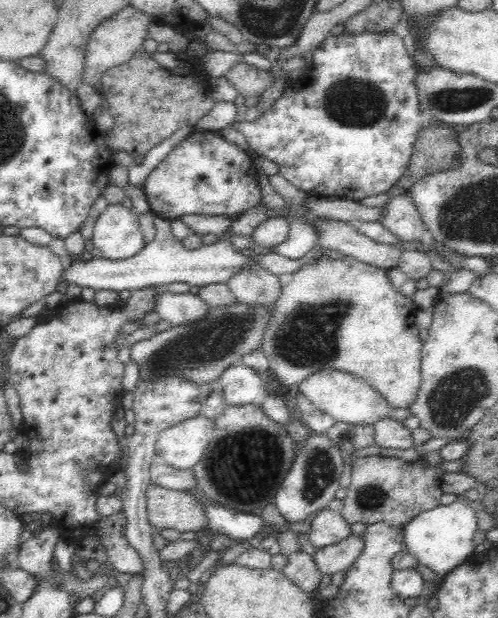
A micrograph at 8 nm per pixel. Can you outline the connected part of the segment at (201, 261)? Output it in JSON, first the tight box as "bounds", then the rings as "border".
{"bounds":[59,204,269,293],"border":[[[263,204],[247,210],[242,216],[232,220],[231,225],[221,236],[219,235],[216,242],[194,249],[185,248],[182,241],[171,233],[171,225],[169,224],[171,220],[157,216],[154,222],[156,230],[154,239],[137,254],[123,260],[111,260],[103,257],[93,259],[84,256],[63,270],[59,280],[66,282],[67,286],[74,284],[81,288],[115,290],[117,293],[122,290],[131,290],[136,293],[139,289],[160,287],[176,282],[184,282],[189,286],[198,287],[215,284],[215,282],[225,283],[243,266],[249,266],[255,262],[253,258],[248,258],[242,252],[236,251],[231,241],[225,238],[226,235],[250,236],[259,224],[269,219],[267,211],[268,209]]]}

